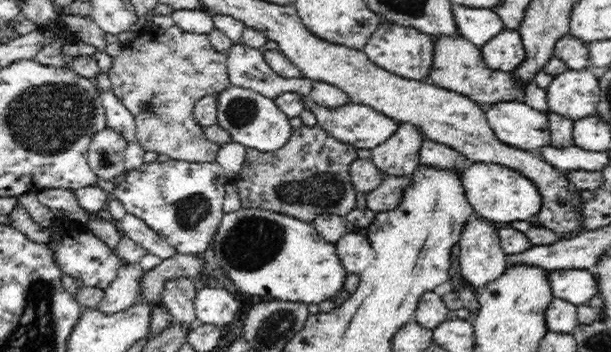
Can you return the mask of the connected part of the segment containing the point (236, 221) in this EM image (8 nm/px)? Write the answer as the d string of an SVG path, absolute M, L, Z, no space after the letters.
M242 208L225 213L214 234L213 254L217 264L227 272L240 291L255 296L269 296L277 301L309 305L319 304L327 298L333 299L344 290L345 277L348 275L336 253L335 243L321 238L311 222L260 208Z

